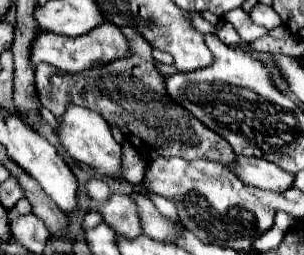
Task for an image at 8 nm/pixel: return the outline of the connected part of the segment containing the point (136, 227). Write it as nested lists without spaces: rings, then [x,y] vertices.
[[[109,195],[105,203],[97,203],[95,199],[91,199],[91,209],[99,211],[103,223],[109,223],[109,227],[113,227],[119,235],[135,239],[143,233],[137,207],[127,195]]]

